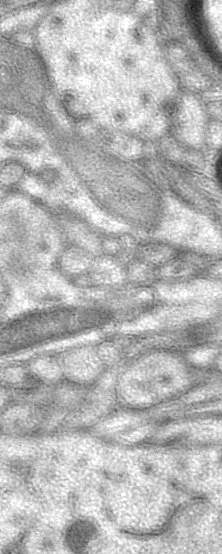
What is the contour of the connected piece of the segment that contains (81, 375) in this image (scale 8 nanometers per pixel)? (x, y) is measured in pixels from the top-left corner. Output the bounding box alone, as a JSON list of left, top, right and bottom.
[57,346,105,386]

